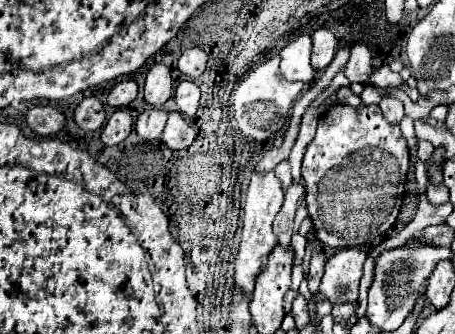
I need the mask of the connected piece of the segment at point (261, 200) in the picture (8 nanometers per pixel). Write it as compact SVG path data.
M253 173L249 191L247 191L247 201L245 201L245 219L243 219L243 231L241 231L241 243L239 243L239 253L235 259L235 293L251 297L255 279L257 275L265 269L265 263L269 261L269 251L277 245L277 235L273 233L273 219L283 203L283 189L279 179L273 173L267 175L257 175Z

